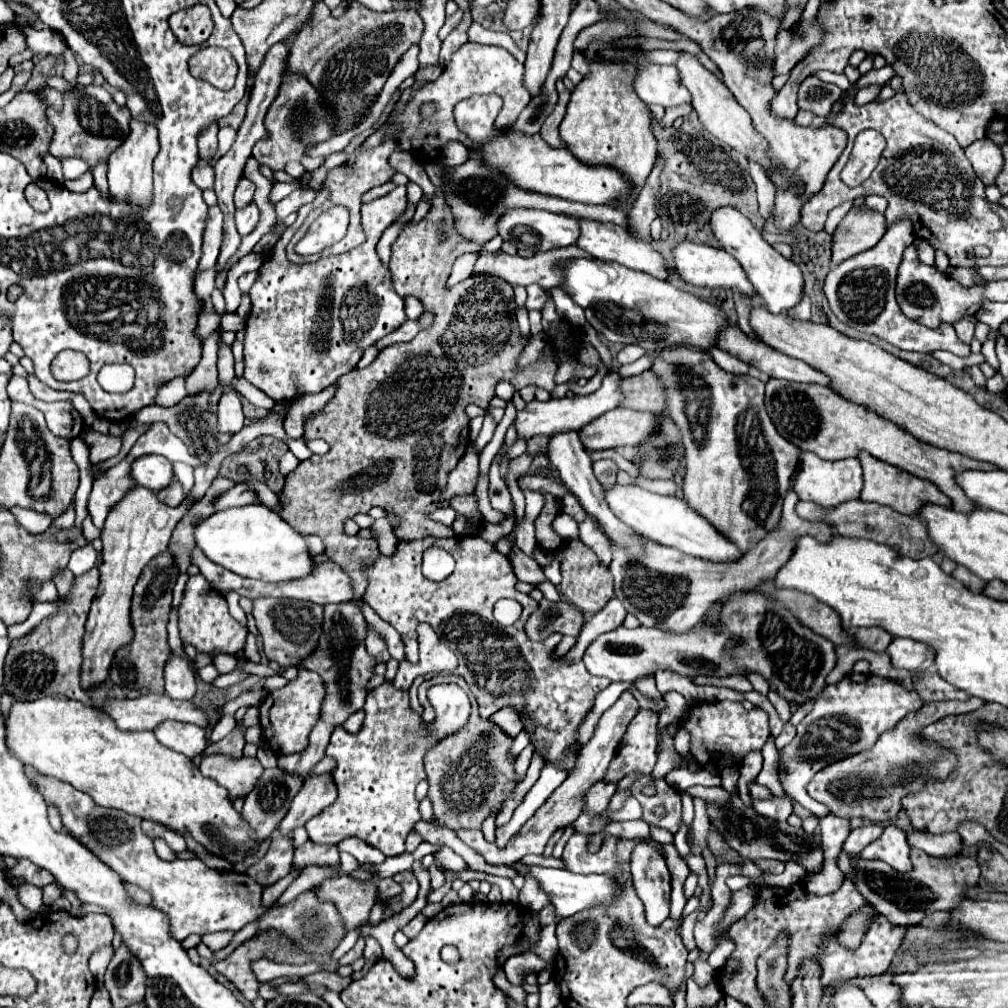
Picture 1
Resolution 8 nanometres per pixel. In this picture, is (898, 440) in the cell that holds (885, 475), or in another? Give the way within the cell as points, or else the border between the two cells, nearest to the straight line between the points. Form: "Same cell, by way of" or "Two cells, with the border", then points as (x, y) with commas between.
Two cells, with the border (858, 457), (862, 451), (867, 451), (877, 460), (882, 460), (892, 467), (900, 468), (909, 474), (913, 474), (914, 477), (928, 480), (939, 489)

